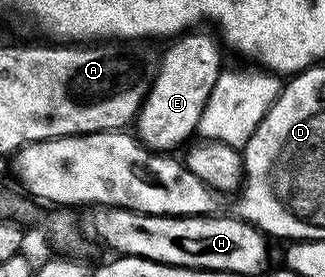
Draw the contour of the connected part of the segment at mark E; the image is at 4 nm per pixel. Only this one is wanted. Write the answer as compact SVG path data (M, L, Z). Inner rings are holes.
M202 31L187 32L173 42L174 53L161 58L158 76L146 95L146 102L138 111L136 136L151 151L157 150L161 146L158 144L169 137L184 141L190 132L198 129L208 95L218 81L218 74L224 69L224 65L218 62L218 49L213 39L206 33L198 32Z

